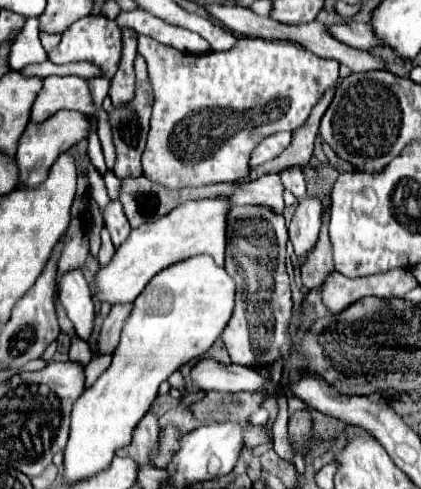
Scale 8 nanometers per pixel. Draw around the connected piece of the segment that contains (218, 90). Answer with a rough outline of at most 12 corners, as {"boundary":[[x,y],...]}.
{"boundary":[[140,35],[154,89],[142,175],[248,177],[340,63],[240,37],[192,55]]}

